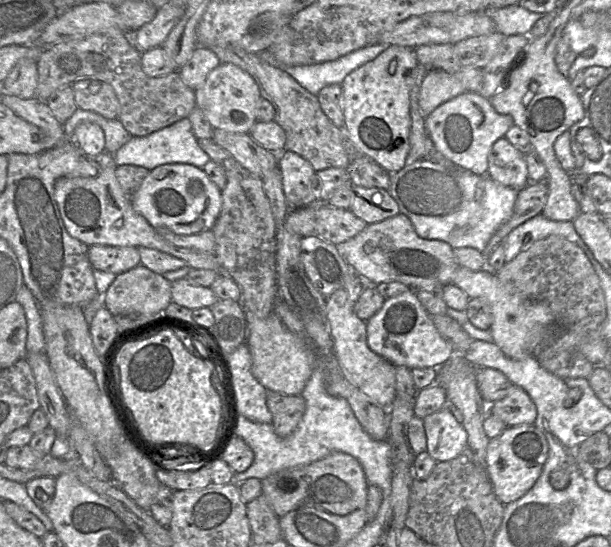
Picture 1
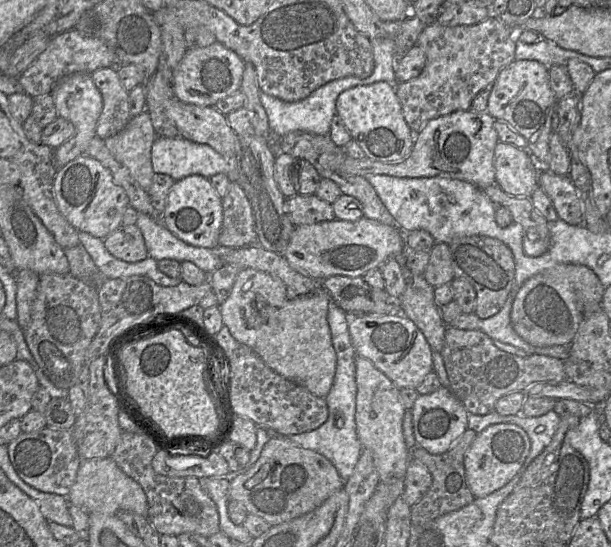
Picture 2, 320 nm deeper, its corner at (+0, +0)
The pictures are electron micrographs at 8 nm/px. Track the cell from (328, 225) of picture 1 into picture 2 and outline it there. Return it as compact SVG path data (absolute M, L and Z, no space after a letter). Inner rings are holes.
M297 193L285 199L284 211L295 226L336 219L332 204L315 194Z

